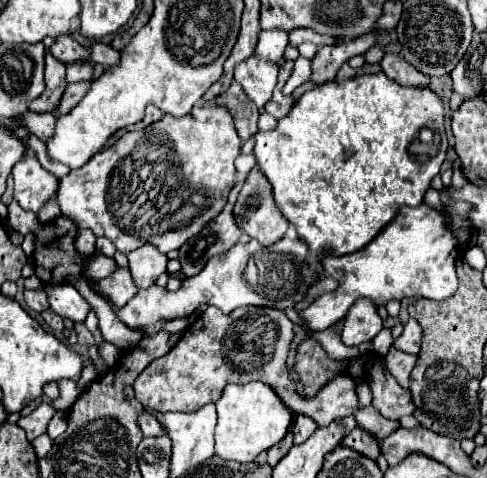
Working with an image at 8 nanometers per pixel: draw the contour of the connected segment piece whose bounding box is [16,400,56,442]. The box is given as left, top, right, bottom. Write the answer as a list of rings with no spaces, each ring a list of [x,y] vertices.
[[[44,400],[34,412],[30,412],[28,416],[22,416],[16,424],[26,432],[26,438],[32,442],[34,438],[38,438],[40,434],[46,432],[50,418],[56,414],[56,410],[50,406],[48,400]]]

